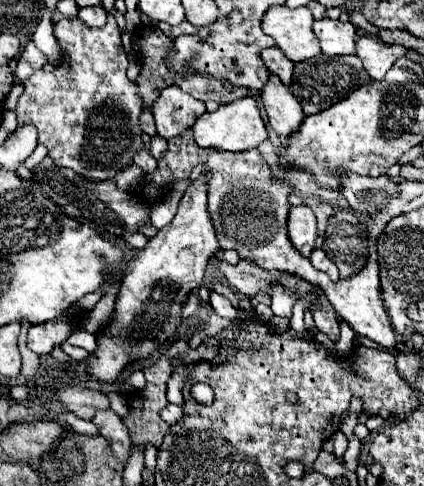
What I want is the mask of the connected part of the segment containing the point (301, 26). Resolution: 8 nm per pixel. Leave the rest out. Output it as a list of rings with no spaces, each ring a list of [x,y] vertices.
[[[272,6],[262,18],[262,30],[276,40],[276,46],[292,60],[308,60],[320,54],[320,44],[312,32],[312,12],[308,8]]]

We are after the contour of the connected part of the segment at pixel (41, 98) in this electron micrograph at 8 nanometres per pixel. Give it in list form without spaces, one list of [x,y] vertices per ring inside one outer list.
[[[108,16],[108,24],[104,28],[90,28],[86,26],[82,20],[78,18],[62,18],[60,22],[54,24],[54,34],[58,40],[58,46],[62,50],[62,64],[56,66],[52,72],[46,70],[36,70],[32,74],[30,80],[24,82],[24,94],[18,100],[18,108],[16,108],[16,116],[18,116],[18,128],[32,124],[38,130],[38,142],[44,144],[48,148],[48,156],[52,158],[52,162],[60,168],[72,168],[76,174],[84,176],[86,180],[94,180],[94,182],[104,182],[104,180],[114,180],[114,176],[122,170],[126,170],[128,166],[134,164],[134,154],[138,154],[140,150],[144,150],[144,142],[142,142],[142,128],[140,128],[140,114],[144,110],[142,98],[138,94],[138,86],[126,76],[126,68],[128,68],[128,56],[126,50],[122,46],[122,32],[116,24],[116,20],[112,16]]]

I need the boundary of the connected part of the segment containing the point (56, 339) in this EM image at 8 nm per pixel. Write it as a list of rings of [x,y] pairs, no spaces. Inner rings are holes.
[[[46,322],[36,324],[28,332],[28,348],[36,354],[50,354],[52,348],[60,342],[64,342],[66,332],[79,330],[79,326],[66,322]]]

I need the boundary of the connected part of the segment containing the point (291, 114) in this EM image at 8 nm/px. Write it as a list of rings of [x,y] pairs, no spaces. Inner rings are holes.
[[[276,74],[268,76],[266,86],[260,90],[260,102],[266,110],[270,126],[282,138],[296,132],[300,120],[304,120],[304,112],[300,110],[296,96],[292,96],[290,88],[282,84]]]

